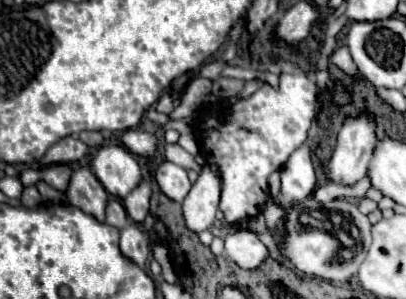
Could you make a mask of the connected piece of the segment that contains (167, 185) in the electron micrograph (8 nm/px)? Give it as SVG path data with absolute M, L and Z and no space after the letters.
M163 162L155 172L155 180L157 180L161 192L167 194L175 202L183 202L191 188L185 168L181 168L173 162Z

